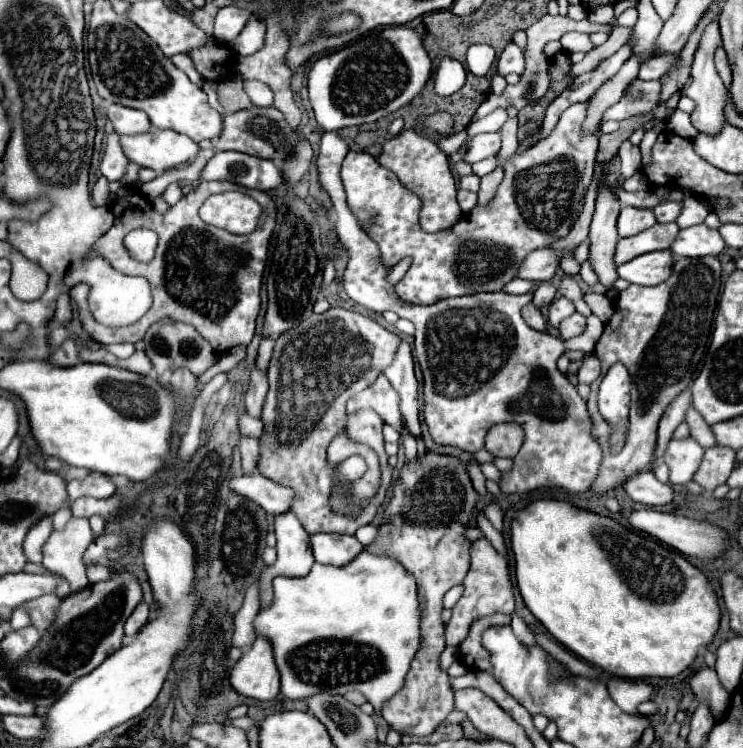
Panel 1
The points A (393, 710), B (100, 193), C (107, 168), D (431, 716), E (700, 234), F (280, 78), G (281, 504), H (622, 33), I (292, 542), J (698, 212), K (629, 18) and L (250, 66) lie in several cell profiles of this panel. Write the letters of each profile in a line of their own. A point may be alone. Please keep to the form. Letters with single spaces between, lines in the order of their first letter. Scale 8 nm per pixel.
A D
B
C
E
F L
G
H
I
J
K

